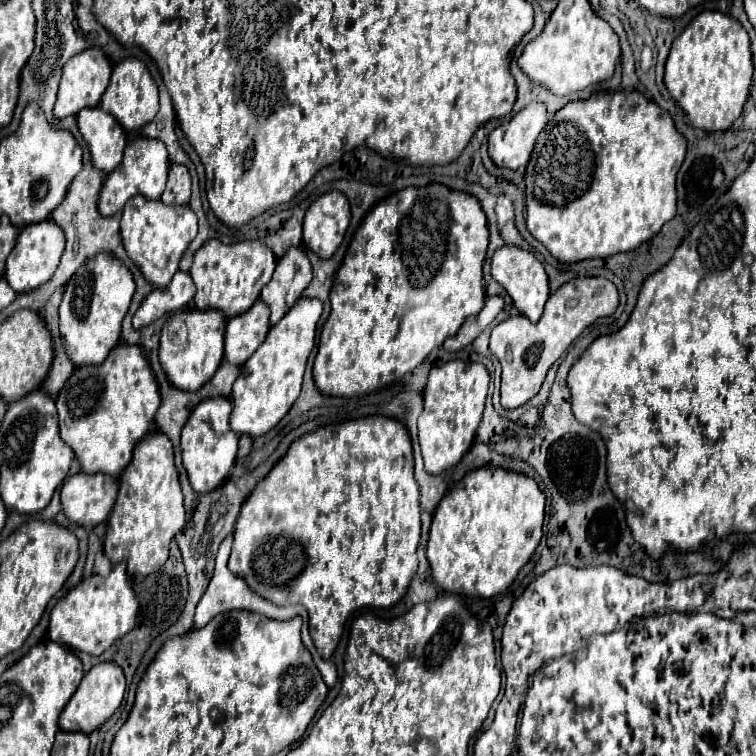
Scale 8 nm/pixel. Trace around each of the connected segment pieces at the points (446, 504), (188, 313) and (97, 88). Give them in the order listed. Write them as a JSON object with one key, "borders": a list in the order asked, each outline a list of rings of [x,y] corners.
{"borders":[[[[480,467],[462,477],[462,481],[450,489],[434,511],[434,521],[428,537],[426,557],[432,569],[434,583],[448,591],[460,593],[464,597],[494,597],[510,587],[518,571],[532,559],[544,525],[544,507],[546,499],[538,483],[516,471],[506,471],[498,467]]],[[[184,309],[170,317],[160,337],[160,363],[174,387],[182,391],[196,391],[210,381],[224,359],[224,329],[226,317],[220,311]]],[[[90,47],[90,51],[82,51],[82,55],[74,55],[74,59],[70,59],[70,63],[66,63],[66,67],[62,69],[60,89],[54,105],[54,117],[62,119],[68,115],[76,115],[84,107],[96,107],[100,103],[104,89],[108,87],[110,73],[112,73],[112,65],[100,47]]]]}

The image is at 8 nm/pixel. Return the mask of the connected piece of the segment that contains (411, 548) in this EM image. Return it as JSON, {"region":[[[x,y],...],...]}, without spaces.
{"region":[[[374,415],[326,425],[296,439],[286,451],[286,455],[272,467],[272,471],[256,485],[252,495],[244,501],[234,529],[234,545],[228,559],[228,569],[234,575],[242,577],[250,589],[254,589],[260,597],[272,601],[274,605],[288,605],[288,601],[300,601],[310,613],[310,635],[316,649],[322,653],[324,659],[330,659],[342,635],[342,625],[352,611],[362,607],[392,607],[406,595],[418,567],[416,547],[420,539],[420,513],[422,507],[418,501],[418,483],[414,479],[412,443],[404,421],[394,417]]]}

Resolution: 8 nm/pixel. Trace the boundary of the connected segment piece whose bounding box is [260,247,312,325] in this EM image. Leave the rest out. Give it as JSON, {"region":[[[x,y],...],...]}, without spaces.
{"region":[[[290,247],[276,263],[272,281],[262,289],[260,299],[270,307],[270,323],[276,325],[302,297],[302,291],[312,281],[312,267],[300,247]]]}

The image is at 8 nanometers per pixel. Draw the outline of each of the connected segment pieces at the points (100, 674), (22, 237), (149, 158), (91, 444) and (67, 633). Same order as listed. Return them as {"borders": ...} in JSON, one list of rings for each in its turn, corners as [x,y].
{"borders":[[[[108,661],[108,663],[94,665],[84,675],[84,679],[78,685],[76,693],[72,695],[72,699],[64,707],[64,711],[60,715],[60,729],[62,731],[74,731],[74,725],[76,725],[78,731],[92,733],[94,729],[98,729],[100,725],[104,725],[112,717],[112,713],[120,707],[120,703],[124,699],[124,689],[126,689],[124,673],[122,673],[122,669],[116,663]]],[[[52,219],[26,225],[20,231],[16,247],[12,249],[12,253],[6,261],[6,273],[4,275],[10,283],[10,287],[14,287],[14,291],[18,291],[18,293],[26,293],[26,291],[32,291],[32,289],[40,287],[42,283],[46,283],[54,275],[54,271],[60,263],[62,251],[64,251],[64,231]]],[[[150,137],[134,139],[130,147],[126,147],[126,155],[122,157],[122,163],[110,175],[106,175],[106,181],[100,189],[98,211],[104,217],[112,217],[114,213],[122,211],[124,203],[134,195],[146,195],[148,199],[160,199],[164,185],[166,185],[166,177],[168,177],[168,167],[170,167],[168,151],[160,139],[150,139]]],[[[118,343],[104,363],[76,367],[62,387],[56,399],[60,437],[74,449],[84,473],[118,477],[130,463],[134,445],[148,433],[158,407],[158,385],[142,347]]],[[[126,563],[114,565],[110,575],[104,579],[100,575],[90,575],[80,581],[50,613],[48,637],[54,643],[68,645],[76,651],[90,655],[104,653],[116,639],[134,629],[138,615],[138,599],[126,575]]]]}

